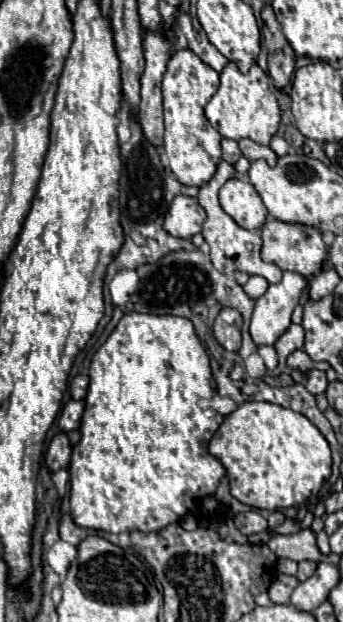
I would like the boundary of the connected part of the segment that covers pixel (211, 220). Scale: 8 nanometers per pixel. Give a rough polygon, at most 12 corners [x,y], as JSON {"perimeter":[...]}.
{"perimeter":[[228,161],[200,187],[202,235],[220,273],[236,269],[282,281],[260,257],[262,237],[242,229],[218,201],[236,173]]}

